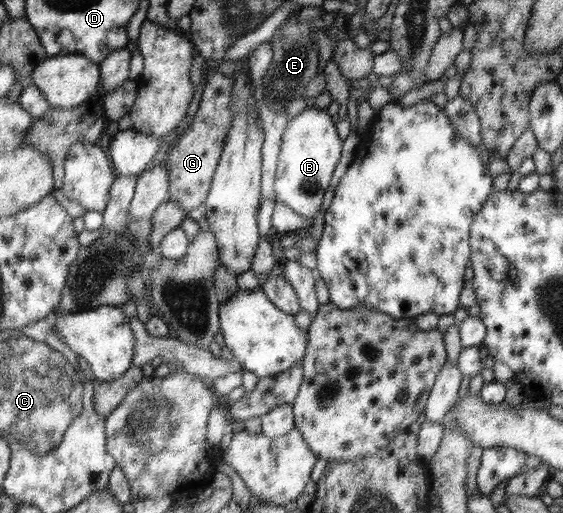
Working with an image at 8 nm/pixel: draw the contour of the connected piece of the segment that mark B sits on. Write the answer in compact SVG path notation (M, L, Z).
M306 107L289 120L280 145L277 170L275 171L275 200L285 203L303 218L313 218L323 206L325 191L331 183L333 169L341 157L341 137L335 123L323 108Z

